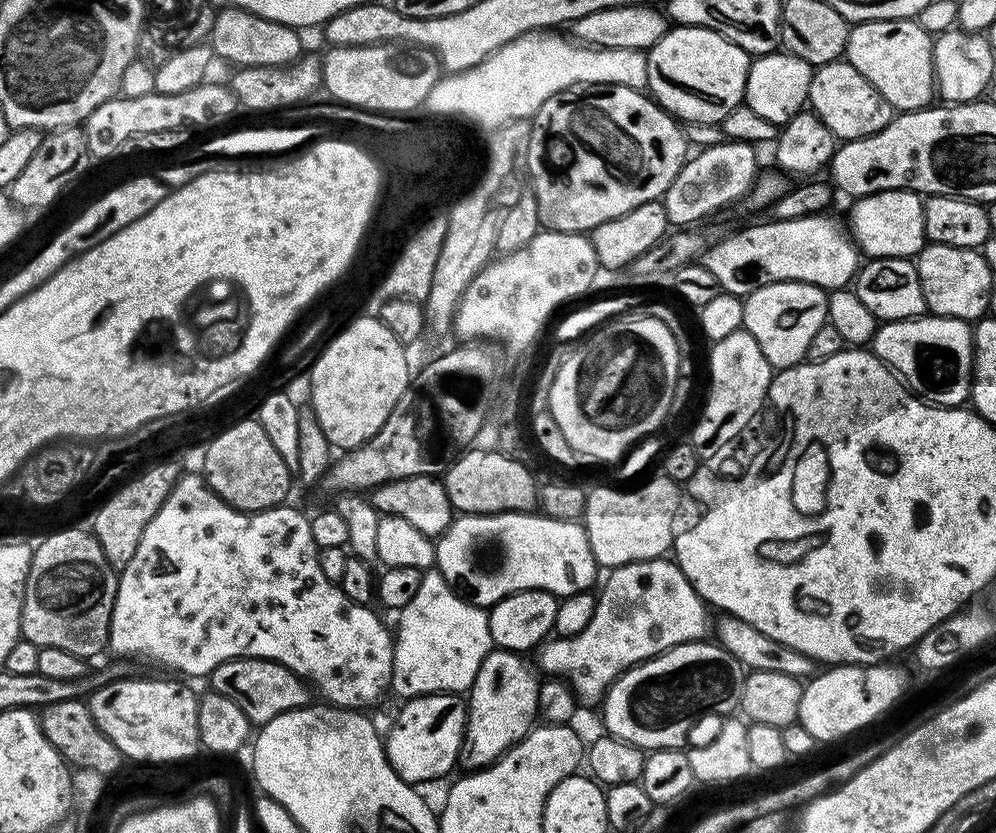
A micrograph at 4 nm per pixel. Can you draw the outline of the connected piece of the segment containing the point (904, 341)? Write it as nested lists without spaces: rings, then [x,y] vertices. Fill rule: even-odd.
[[[925,314],[915,320],[881,323],[870,348],[921,400],[942,408],[959,408],[969,399],[972,387],[973,331],[967,320]]]

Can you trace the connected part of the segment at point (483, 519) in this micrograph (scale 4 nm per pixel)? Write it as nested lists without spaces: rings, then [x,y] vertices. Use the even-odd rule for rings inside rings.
[[[532,510],[457,515],[452,525],[435,541],[435,545],[435,567],[444,576],[444,581],[461,596],[485,610],[491,609],[502,598],[522,590],[541,588],[543,592],[552,592],[558,598],[587,592],[593,587],[591,584],[595,582],[598,573],[598,565],[590,550],[588,532],[583,523],[550,518]]]

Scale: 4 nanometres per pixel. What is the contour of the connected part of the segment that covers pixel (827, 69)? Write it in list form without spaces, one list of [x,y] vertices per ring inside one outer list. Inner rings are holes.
[[[847,62],[819,65],[812,73],[807,107],[832,131],[837,141],[847,142],[878,134],[887,126],[894,110],[886,98],[854,66]]]

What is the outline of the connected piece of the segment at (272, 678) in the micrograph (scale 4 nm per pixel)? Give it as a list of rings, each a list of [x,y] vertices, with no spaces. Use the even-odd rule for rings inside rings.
[[[241,658],[228,660],[219,664],[211,674],[210,683],[215,691],[228,696],[240,707],[253,725],[262,726],[280,712],[288,712],[291,708],[305,707],[304,688],[301,677],[289,668],[283,668],[273,660],[257,660]]]

